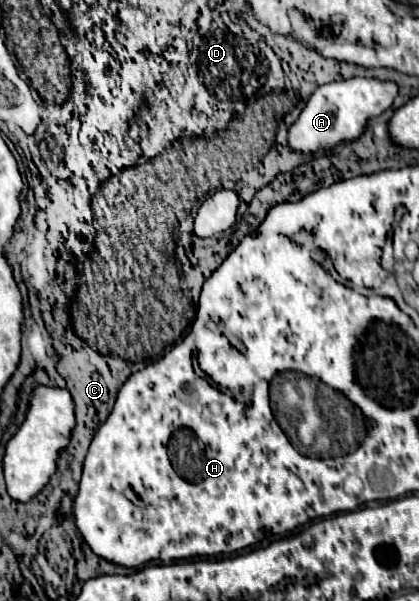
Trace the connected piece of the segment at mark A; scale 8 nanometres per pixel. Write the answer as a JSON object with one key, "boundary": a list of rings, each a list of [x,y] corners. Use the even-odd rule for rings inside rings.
{"boundary":[[[353,77],[339,83],[327,83],[315,89],[305,103],[297,121],[289,125],[287,145],[293,153],[327,153],[333,151],[341,141],[355,141],[363,135],[367,121],[381,115],[391,107],[397,95],[397,85],[391,81],[377,81],[365,77]]]}

